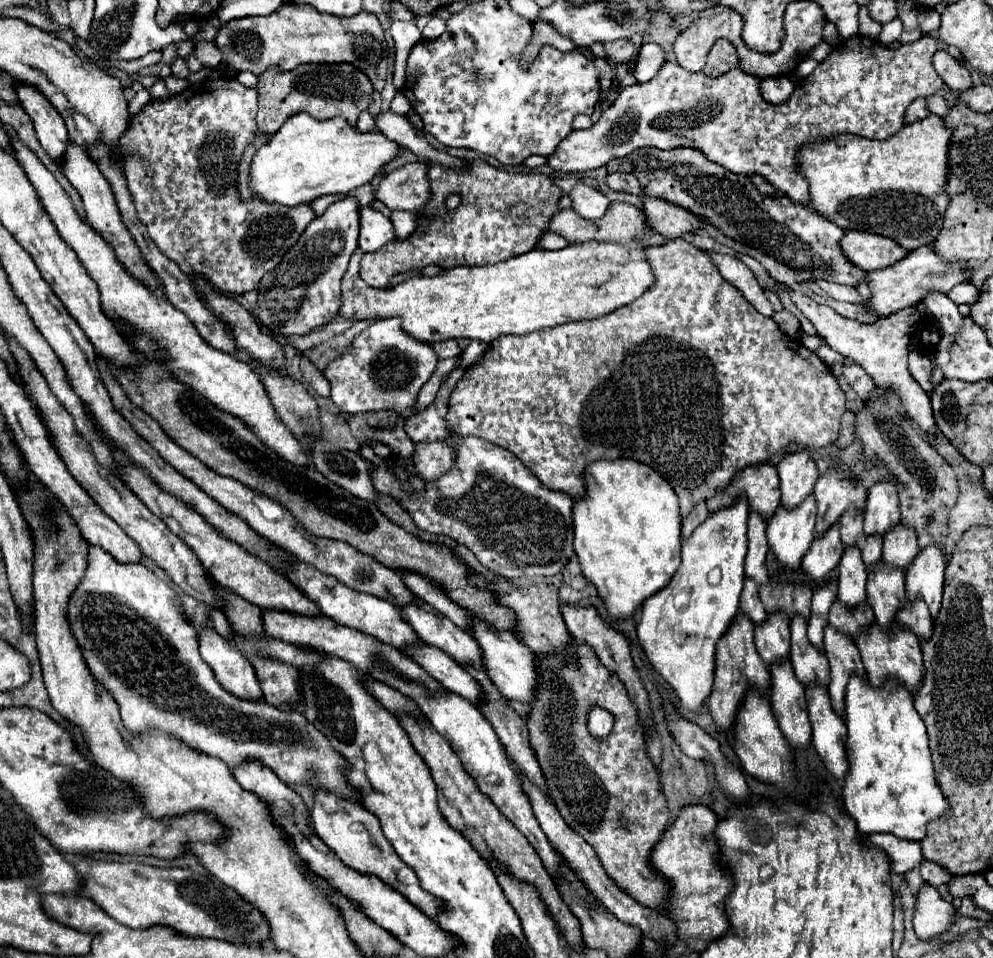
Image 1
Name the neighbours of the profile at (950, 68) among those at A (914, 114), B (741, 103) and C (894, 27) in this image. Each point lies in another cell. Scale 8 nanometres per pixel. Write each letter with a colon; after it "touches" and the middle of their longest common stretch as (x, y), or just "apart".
A: apart
B: touches (934, 67)
C: apart

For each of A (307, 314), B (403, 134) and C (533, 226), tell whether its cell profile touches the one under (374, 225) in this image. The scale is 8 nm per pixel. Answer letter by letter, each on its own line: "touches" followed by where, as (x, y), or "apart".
A: touches (358, 225)
B: apart
C: touches (382, 246)

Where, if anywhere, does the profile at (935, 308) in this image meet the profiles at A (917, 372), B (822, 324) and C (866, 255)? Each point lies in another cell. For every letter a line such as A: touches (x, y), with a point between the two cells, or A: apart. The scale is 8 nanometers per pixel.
A: apart
B: touches (925, 309)
C: apart

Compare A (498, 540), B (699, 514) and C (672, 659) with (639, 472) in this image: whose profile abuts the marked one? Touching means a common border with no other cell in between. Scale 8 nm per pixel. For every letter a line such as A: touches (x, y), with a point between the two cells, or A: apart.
A: touches (572, 526)
B: touches (680, 528)
C: touches (667, 583)

